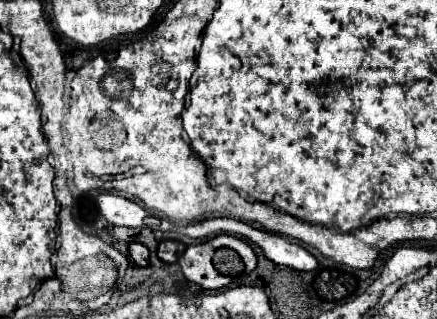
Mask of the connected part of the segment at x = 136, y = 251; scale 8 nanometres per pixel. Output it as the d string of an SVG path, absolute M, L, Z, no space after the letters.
M130 243L130 255L136 265L140 267L148 265L148 249L142 243Z

